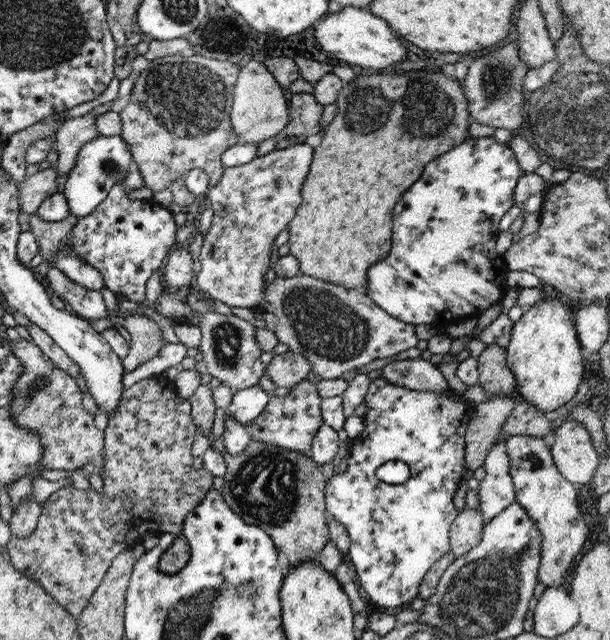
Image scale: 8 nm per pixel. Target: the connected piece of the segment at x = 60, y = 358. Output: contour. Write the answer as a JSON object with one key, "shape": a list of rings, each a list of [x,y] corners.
{"shape":[[[30,324],[26,327],[33,342],[53,362],[55,369],[61,369],[71,379],[79,375],[75,362],[40,328]]]}

